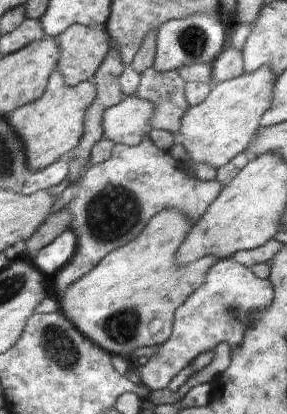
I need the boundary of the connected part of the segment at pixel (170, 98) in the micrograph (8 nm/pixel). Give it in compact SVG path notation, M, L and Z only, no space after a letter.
M150 67L140 74L140 80L141 85L135 92L135 95L154 103L155 111L151 116L152 128L162 128L178 136L178 132L181 129L182 117L189 107L185 97L184 80L180 78L177 71L160 72L154 67Z

